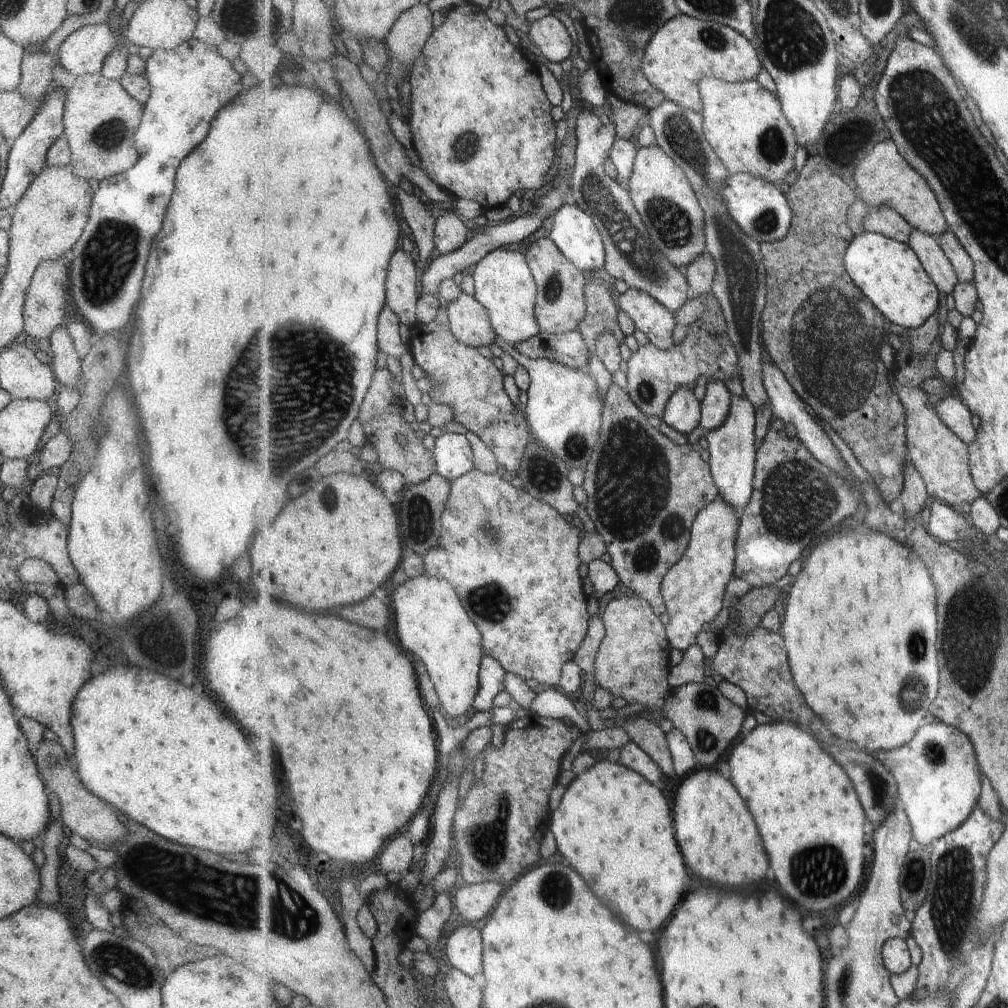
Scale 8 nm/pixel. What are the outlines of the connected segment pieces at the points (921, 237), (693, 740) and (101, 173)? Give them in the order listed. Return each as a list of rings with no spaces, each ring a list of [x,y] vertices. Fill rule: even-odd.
[[[913,228],[910,246],[918,254],[926,272],[938,286],[942,295],[953,294],[958,284],[958,274],[937,238]]]
[[[707,682],[672,688],[671,695],[667,696],[667,708],[663,712],[674,728],[685,734],[697,761],[703,766],[713,766],[721,760],[733,740],[741,734],[746,713],[743,708],[725,698],[718,686],[711,686]]]
[[[99,73],[75,76],[71,87],[65,89],[61,116],[62,135],[69,148],[69,166],[74,176],[99,181],[135,164],[133,134],[142,109],[143,105],[127,96],[118,81],[103,78]]]

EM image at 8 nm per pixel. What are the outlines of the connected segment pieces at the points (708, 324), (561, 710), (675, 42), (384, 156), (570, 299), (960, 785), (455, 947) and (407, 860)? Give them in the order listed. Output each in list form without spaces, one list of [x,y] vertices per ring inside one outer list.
[[[713,292],[703,293],[705,310],[697,322],[693,322],[686,336],[678,344],[663,350],[655,344],[647,343],[638,348],[628,360],[628,386],[630,398],[642,409],[646,416],[664,419],[667,406],[679,388],[692,388],[703,376],[708,384],[726,383],[727,378],[742,380],[742,365],[730,336],[726,309],[723,302]]]
[[[543,690],[543,692],[536,694],[533,704],[531,704],[531,712],[535,712],[537,716],[565,720],[569,718],[577,727],[581,727],[581,732],[587,734],[591,730],[589,722],[575,710],[573,702],[559,692],[559,690]]]
[[[681,14],[655,32],[647,46],[646,56],[643,56],[642,70],[668,101],[702,114],[704,104],[698,85],[705,76],[715,76],[726,82],[753,81],[763,66],[756,43],[749,41],[741,32],[719,22]]]
[[[335,54],[331,58],[331,66],[339,86],[343,88],[343,91],[347,94],[347,98],[351,101],[359,122],[367,130],[366,136],[370,143],[370,150],[372,151],[377,167],[382,171],[382,175],[396,188],[401,184],[401,178],[406,178],[413,186],[419,187],[429,200],[444,203],[451,209],[455,205],[457,198],[433,182],[423,168],[418,168],[417,165],[411,165],[407,157],[409,152],[403,146],[400,146],[397,138],[393,136],[391,128],[389,128],[389,122],[387,122],[387,118],[381,112],[381,108],[379,108],[377,96],[375,96],[372,86],[363,80],[359,68],[349,58],[341,54]]]
[[[551,236],[535,241],[525,256],[538,286],[536,320],[542,332],[562,334],[578,330],[587,315],[586,287],[589,280],[585,274],[567,259]]]
[[[934,720],[925,724],[910,744],[873,756],[879,756],[894,773],[901,806],[907,812],[914,838],[922,847],[931,847],[934,840],[960,828],[977,808],[984,773],[974,742],[963,730]]]
[[[472,925],[456,928],[447,940],[446,955],[452,967],[473,978],[485,988],[484,942],[482,932]]]
[[[400,833],[394,837],[380,855],[380,863],[383,873],[394,872],[405,874],[413,864],[413,846],[410,836]]]

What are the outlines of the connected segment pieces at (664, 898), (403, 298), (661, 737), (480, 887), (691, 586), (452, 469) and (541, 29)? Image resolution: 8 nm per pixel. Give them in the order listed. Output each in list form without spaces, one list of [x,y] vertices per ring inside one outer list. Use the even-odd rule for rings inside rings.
[[[604,760],[599,762],[596,766],[593,766],[587,772],[579,774],[572,780],[564,795],[558,808],[550,814],[550,831],[556,841],[558,851],[565,858],[571,862],[571,866],[583,876],[583,880],[587,880],[587,884],[591,884],[591,890],[615,912],[619,914],[625,922],[629,922],[633,928],[637,930],[659,930],[667,920],[669,916],[675,912],[677,904],[685,898],[687,894],[687,864],[685,864],[685,858],[683,854],[679,852],[679,846],[677,846],[677,838],[675,838],[675,826],[673,826],[673,818],[671,818],[671,808],[669,808],[669,802],[665,798],[665,794],[659,790],[655,784],[651,784],[646,777],[634,772],[631,768],[618,762],[609,762]]]
[[[399,249],[391,258],[386,283],[387,305],[408,328],[418,325],[417,266],[410,254]]]
[[[636,716],[628,717],[625,719],[622,727],[629,732],[629,736],[633,741],[644,751],[659,768],[663,768],[663,772],[667,776],[675,776],[674,758],[668,744],[668,737],[659,724],[645,720],[645,718],[637,718]]]
[[[484,881],[483,884],[468,882],[467,886],[453,892],[454,906],[468,922],[483,921],[497,907],[497,900],[505,889],[506,886],[498,881]]]
[[[720,496],[699,512],[686,555],[667,572],[662,583],[662,596],[669,616],[666,634],[672,649],[686,653],[697,645],[697,634],[703,632],[703,626],[713,622],[723,610],[725,588],[735,576],[739,524],[740,514]]]
[[[441,433],[433,452],[438,474],[449,482],[476,469],[474,449],[463,434]]]
[[[549,14],[530,24],[527,33],[530,40],[539,48],[541,55],[549,61],[561,63],[572,56],[573,40],[567,32],[567,26]]]

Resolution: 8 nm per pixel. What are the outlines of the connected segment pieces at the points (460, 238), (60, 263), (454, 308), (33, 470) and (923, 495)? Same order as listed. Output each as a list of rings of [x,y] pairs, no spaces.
[[[452,212],[436,220],[435,245],[441,254],[460,250],[467,243],[470,223]]]
[[[67,259],[41,260],[31,274],[29,286],[25,288],[23,300],[23,330],[34,339],[46,340],[56,327],[62,325],[65,316],[65,302],[69,302],[67,294]]]
[[[461,294],[456,302],[449,303],[448,316],[451,332],[467,346],[491,346],[498,334],[491,326],[490,314],[475,297]]]
[[[63,431],[57,432],[39,452],[33,452],[27,459],[28,472],[36,477],[50,468],[59,469],[70,458],[70,451],[70,439],[66,438]]]
[[[913,462],[905,466],[904,476],[906,477],[906,484],[900,499],[906,518],[912,519],[915,514],[924,510],[925,502],[930,495],[923,476],[915,468]]]

